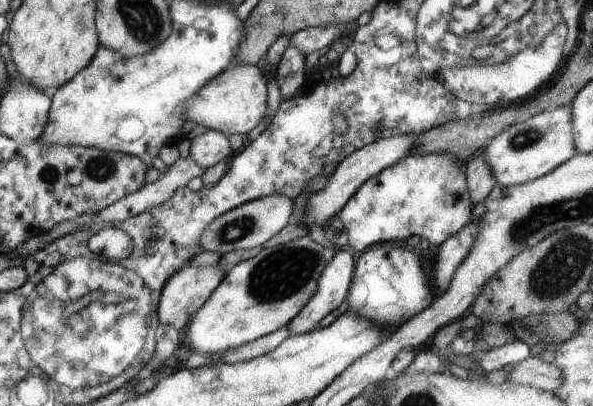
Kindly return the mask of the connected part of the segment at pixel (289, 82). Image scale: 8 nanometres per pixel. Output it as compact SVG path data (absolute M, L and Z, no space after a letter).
M289 46L279 60L275 75L283 101L297 96L297 90L304 87L307 81L305 58L301 51Z

